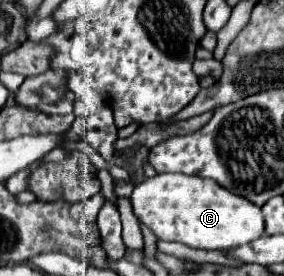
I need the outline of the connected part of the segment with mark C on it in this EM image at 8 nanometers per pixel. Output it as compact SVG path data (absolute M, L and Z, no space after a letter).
M181 172L155 174L133 188L131 204L135 216L159 240L173 240L191 248L227 250L263 236L261 208L229 190L223 190L223 186L211 178L189 176Z

